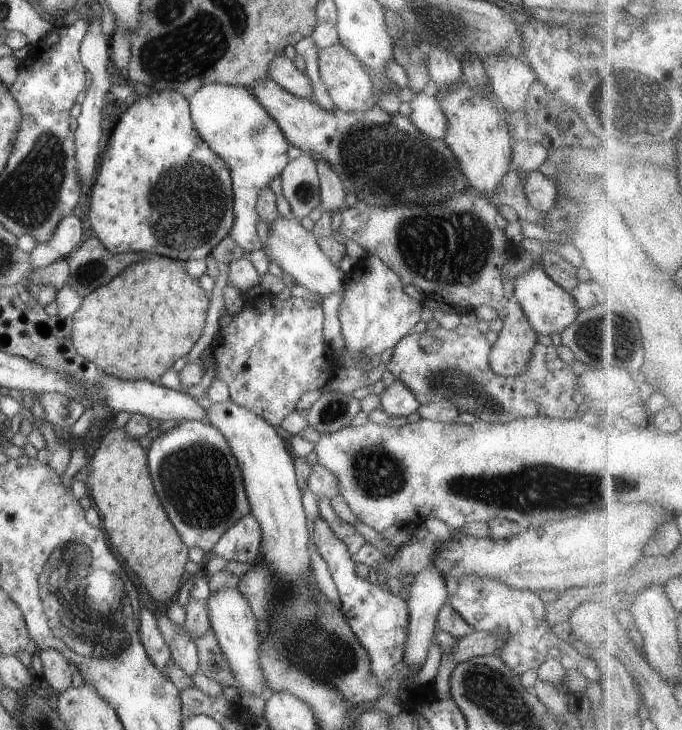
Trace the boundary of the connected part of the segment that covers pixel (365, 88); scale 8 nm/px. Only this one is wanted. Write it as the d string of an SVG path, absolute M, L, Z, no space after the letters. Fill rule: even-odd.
M340 41L332 46L319 49L318 68L324 88L328 91L334 106L344 112L366 112L376 105L372 94L372 80L366 68L359 62L359 58L342 46Z

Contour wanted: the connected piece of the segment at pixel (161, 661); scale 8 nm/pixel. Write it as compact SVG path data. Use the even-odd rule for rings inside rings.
M142 605L142 610L139 612L139 637L142 641L142 646L148 654L148 658L152 660L152 664L166 676L166 666L171 659L171 650L162 632L158 630L158 622L154 612L146 610L146 606Z

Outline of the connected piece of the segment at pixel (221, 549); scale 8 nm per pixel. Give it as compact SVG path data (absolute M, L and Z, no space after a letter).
M252 513L240 518L220 537L212 547L211 554L218 555L227 562L249 562L255 564L260 560L262 530Z

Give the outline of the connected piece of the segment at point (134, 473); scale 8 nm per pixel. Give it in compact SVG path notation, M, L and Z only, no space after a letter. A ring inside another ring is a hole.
M124 427L111 429L75 478L86 485L92 506L101 519L99 527L106 532L110 546L139 579L143 594L150 595L156 606L165 608L177 598L187 578L184 566L189 560L190 548L182 542L156 496L146 449L136 438L128 438Z

